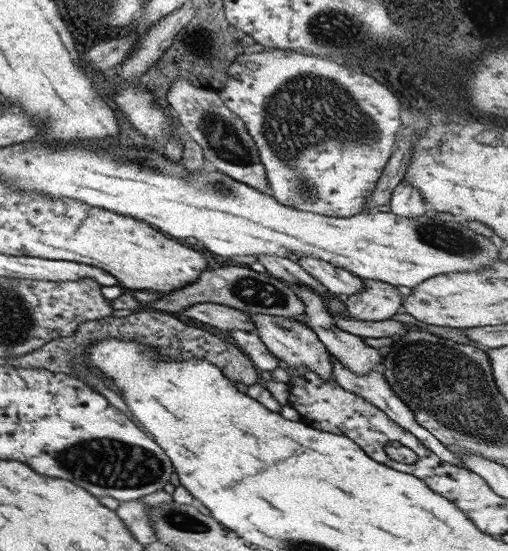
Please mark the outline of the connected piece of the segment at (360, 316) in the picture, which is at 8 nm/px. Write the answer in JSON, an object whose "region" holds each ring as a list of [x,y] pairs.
{"region":[[[360,278],[364,281],[365,290],[344,299],[346,318],[357,321],[380,322],[391,319],[394,314],[402,311],[403,298],[396,291],[396,286]]]}

